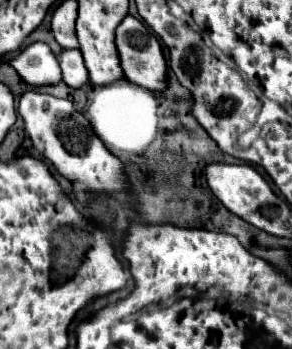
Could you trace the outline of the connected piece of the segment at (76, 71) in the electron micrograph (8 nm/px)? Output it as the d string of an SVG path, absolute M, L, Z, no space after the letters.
M61 49L57 61L63 73L63 83L67 83L69 87L83 87L89 81L79 49Z

